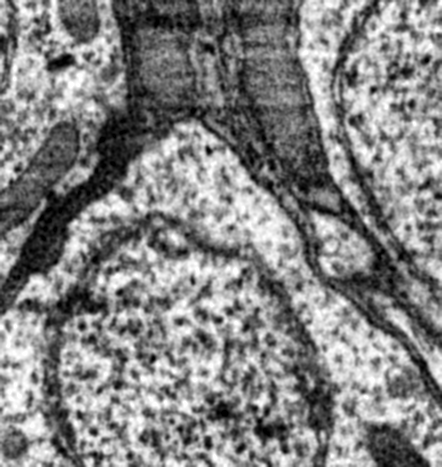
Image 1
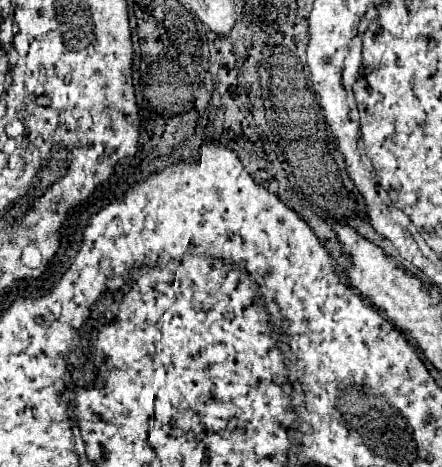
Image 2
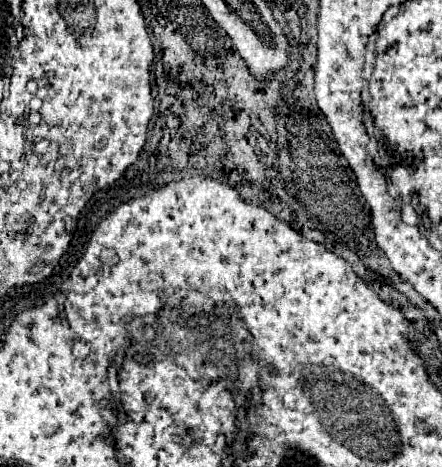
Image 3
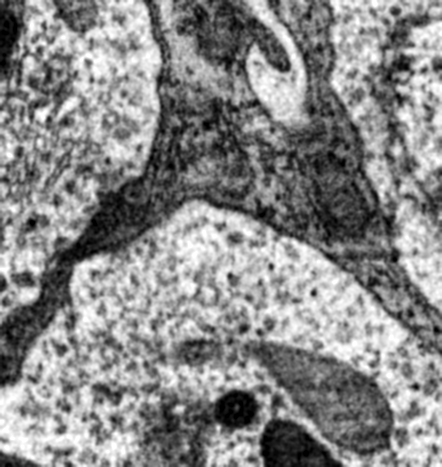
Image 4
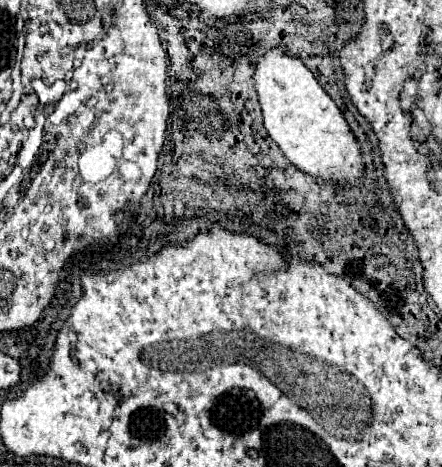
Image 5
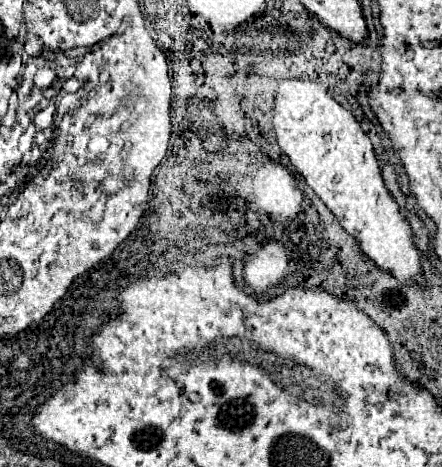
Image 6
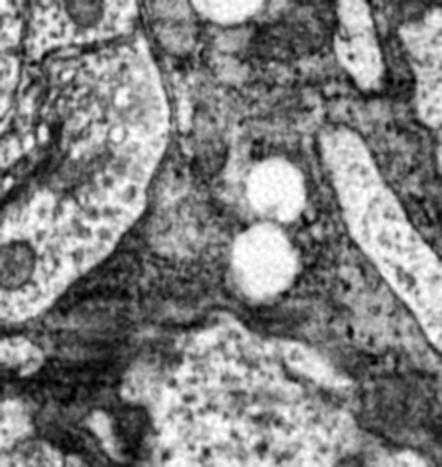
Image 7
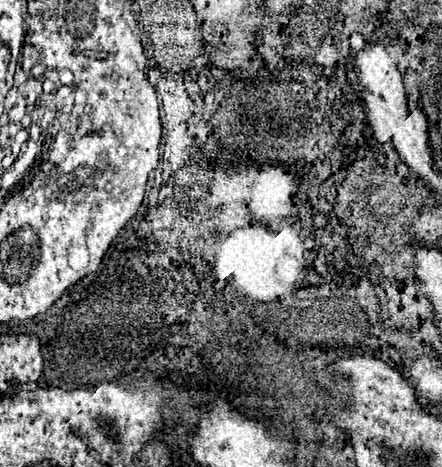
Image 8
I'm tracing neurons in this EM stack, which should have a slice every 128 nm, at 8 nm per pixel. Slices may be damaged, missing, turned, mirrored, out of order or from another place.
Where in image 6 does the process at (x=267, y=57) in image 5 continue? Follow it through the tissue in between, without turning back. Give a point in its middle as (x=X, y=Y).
(x=326, y=144)

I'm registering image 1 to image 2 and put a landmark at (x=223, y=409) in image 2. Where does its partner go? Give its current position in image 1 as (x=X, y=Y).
(x=220, y=419)

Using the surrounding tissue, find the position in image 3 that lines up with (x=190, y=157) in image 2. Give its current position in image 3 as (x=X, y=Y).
(x=193, y=147)

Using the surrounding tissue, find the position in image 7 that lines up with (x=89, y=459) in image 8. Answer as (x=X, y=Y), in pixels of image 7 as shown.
(x=83, y=464)

